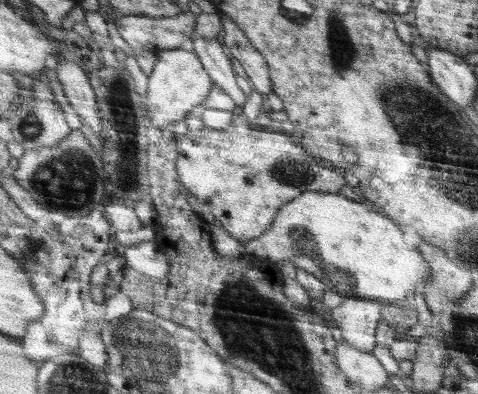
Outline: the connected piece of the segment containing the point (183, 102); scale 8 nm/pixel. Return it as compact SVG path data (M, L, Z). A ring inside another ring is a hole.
M188 45L178 49L160 51L153 71L148 75L147 96L144 97L148 107L150 123L163 130L175 122L184 121L190 112L200 110L200 105L215 87L210 73L203 67L194 50Z

